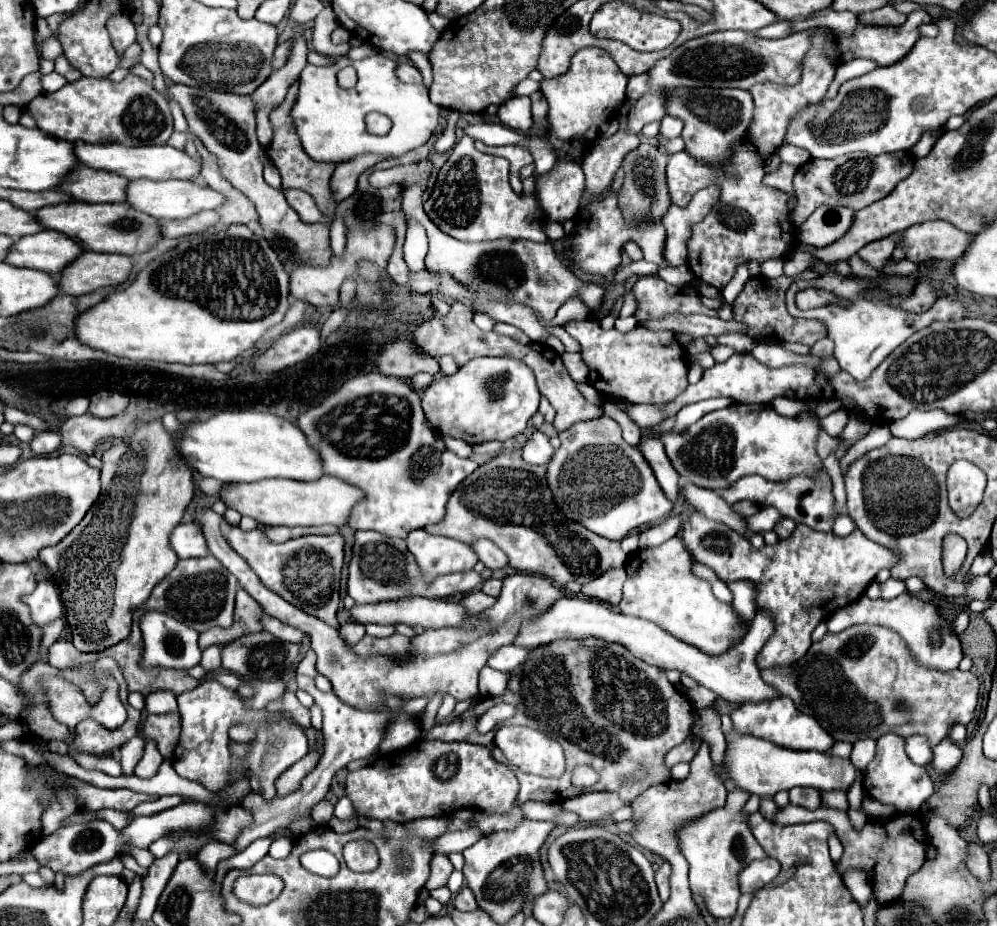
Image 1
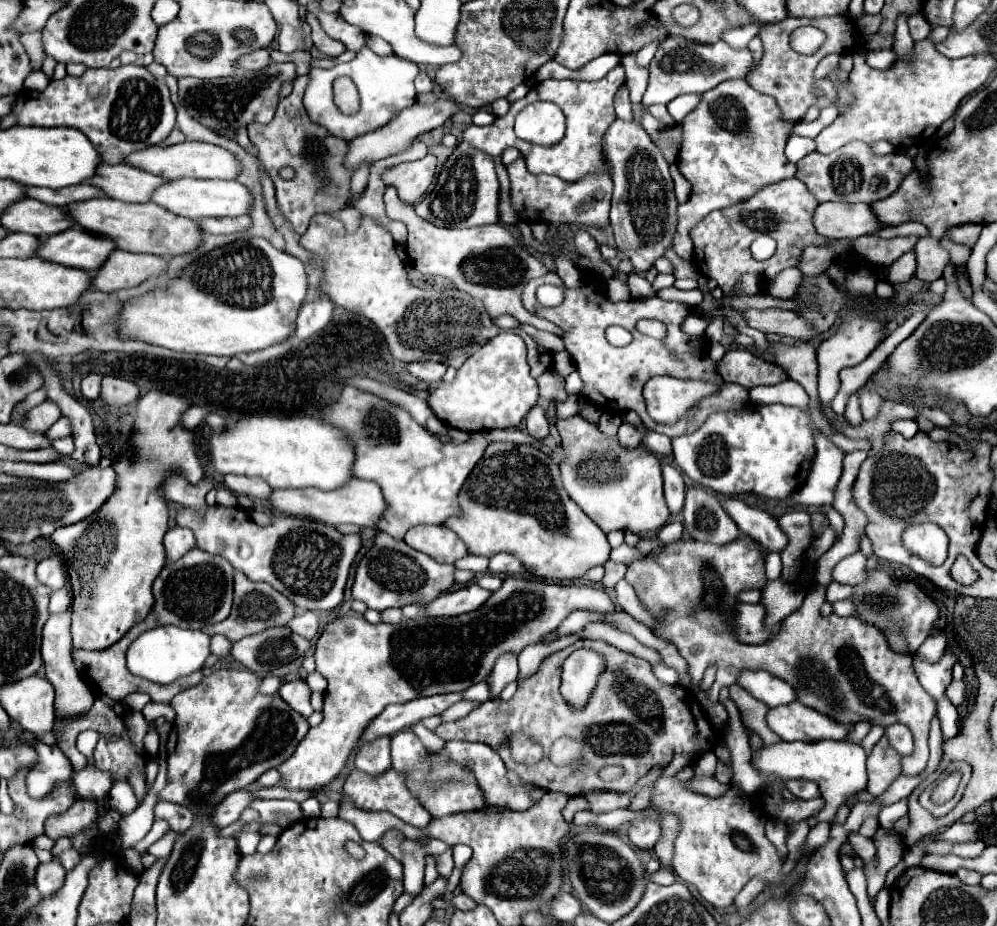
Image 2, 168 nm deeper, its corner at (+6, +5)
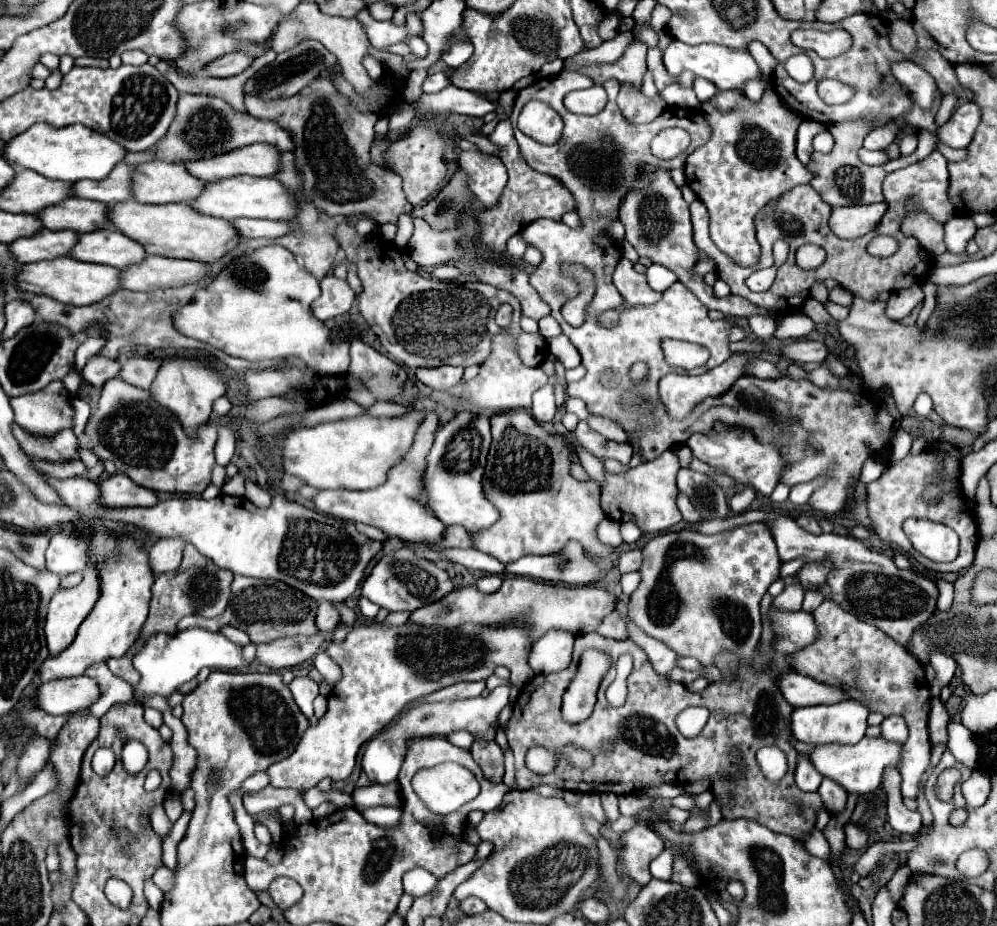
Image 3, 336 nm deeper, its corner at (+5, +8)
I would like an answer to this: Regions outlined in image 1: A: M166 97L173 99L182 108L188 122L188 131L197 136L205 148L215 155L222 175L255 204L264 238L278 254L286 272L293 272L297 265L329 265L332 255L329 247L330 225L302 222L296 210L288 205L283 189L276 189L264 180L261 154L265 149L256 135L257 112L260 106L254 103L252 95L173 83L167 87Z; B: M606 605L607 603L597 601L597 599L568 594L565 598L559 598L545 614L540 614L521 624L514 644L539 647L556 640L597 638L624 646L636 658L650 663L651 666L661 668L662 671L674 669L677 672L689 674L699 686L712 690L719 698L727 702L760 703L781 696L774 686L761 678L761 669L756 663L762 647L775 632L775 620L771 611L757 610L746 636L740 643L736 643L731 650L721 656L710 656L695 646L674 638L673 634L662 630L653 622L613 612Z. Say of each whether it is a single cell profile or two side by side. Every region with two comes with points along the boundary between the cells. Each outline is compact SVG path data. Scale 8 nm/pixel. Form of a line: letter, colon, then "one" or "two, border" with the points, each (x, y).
A: one
B: one

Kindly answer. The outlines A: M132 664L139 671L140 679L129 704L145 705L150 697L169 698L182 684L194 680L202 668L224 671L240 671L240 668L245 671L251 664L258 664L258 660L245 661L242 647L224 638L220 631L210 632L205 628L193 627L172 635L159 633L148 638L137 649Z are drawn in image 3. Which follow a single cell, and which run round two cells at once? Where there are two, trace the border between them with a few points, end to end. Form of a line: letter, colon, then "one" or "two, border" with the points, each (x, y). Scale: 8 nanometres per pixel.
A: one

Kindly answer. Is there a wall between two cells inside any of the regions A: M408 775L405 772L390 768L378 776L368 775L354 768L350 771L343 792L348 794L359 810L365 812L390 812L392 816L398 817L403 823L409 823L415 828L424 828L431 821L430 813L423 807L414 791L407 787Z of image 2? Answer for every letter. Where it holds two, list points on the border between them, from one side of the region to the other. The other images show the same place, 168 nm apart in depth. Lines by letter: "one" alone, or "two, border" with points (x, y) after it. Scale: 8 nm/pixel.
A: one

